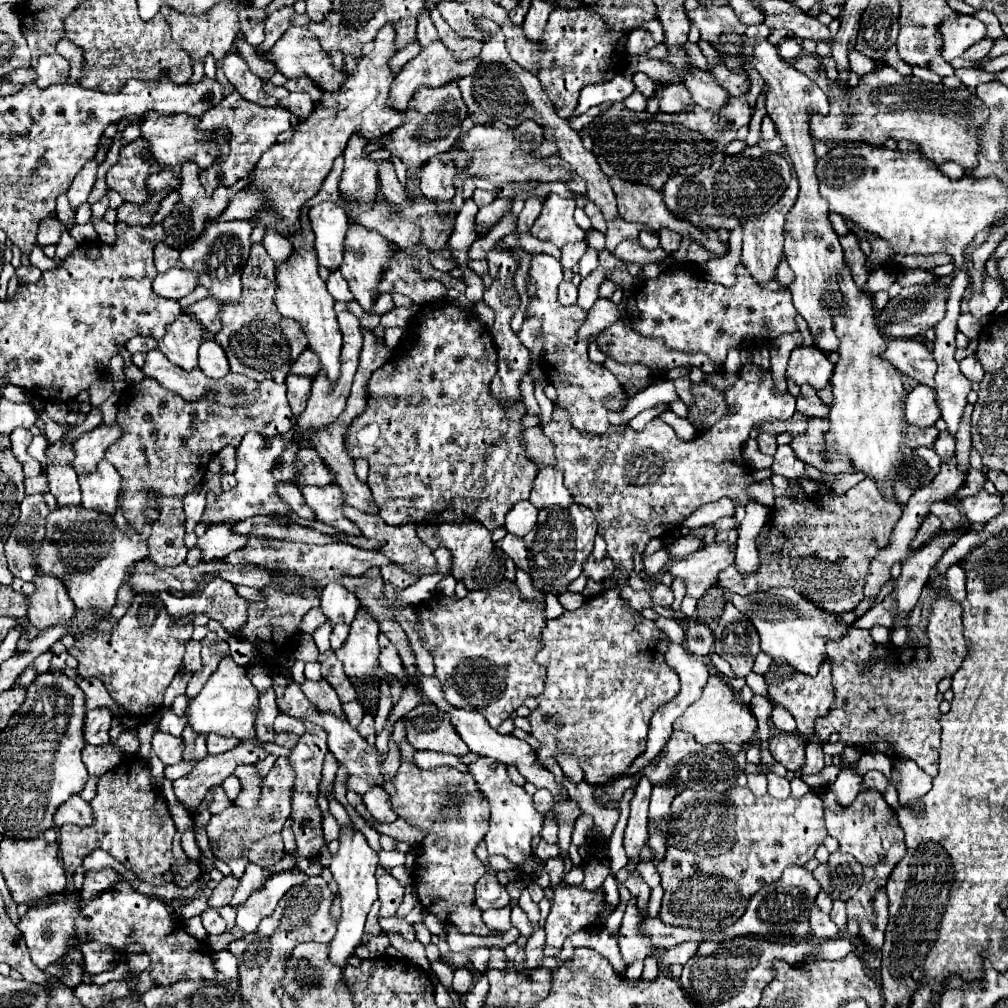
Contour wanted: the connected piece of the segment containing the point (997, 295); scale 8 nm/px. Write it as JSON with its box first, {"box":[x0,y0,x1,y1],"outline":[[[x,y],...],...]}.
{"box":[970,276,1004,320],"outline":[[[984,276],[984,288],[982,288],[982,292],[970,298],[970,314],[976,316],[978,320],[990,316],[996,310],[996,306],[1000,304],[1002,294],[1004,294],[1004,286],[1002,286],[1002,282],[1000,284],[998,282],[1000,280]]]}

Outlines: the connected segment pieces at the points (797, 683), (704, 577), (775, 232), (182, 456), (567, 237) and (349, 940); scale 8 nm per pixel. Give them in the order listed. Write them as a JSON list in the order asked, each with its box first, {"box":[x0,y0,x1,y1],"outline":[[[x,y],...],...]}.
[{"box":[764,658,834,738],"outline":[[[826,658],[820,666],[820,672],[816,676],[806,676],[806,674],[800,674],[800,672],[794,672],[790,676],[780,676],[778,668],[770,668],[766,674],[764,674],[764,680],[766,680],[766,686],[768,686],[768,698],[786,708],[796,724],[798,724],[798,734],[808,738],[814,734],[814,722],[816,718],[820,716],[826,716],[834,704],[834,688],[832,688],[832,662]]]},{"box":[668,544,734,598],"outline":[[[710,544],[686,558],[670,560],[668,572],[686,586],[686,596],[700,598],[718,580],[718,572],[734,560],[734,544]]]},{"box":[742,176,799,282],"outline":[[[792,176],[784,196],[770,208],[770,212],[762,214],[760,218],[746,222],[742,226],[744,230],[744,246],[742,246],[742,264],[748,268],[748,272],[752,274],[754,280],[764,282],[764,280],[774,280],[776,274],[776,266],[782,260],[782,248],[784,248],[784,222],[786,222],[786,214],[790,212],[792,204],[796,202],[796,196],[799,193],[799,183],[796,176]]]},{"box":[104,377,296,568],"outline":[[[148,377],[128,388],[128,394],[120,398],[116,416],[122,436],[106,450],[104,458],[122,476],[124,488],[118,494],[118,502],[136,532],[142,532],[148,522],[144,514],[148,500],[154,500],[158,506],[160,518],[152,522],[154,530],[148,538],[148,560],[158,568],[180,566],[188,554],[184,546],[186,516],[182,498],[202,484],[210,458],[224,446],[238,448],[246,432],[260,432],[262,436],[288,434],[296,418],[286,400],[286,384],[276,384],[274,380],[262,380],[256,402],[240,408],[222,406],[212,396],[186,402],[180,394],[166,392],[156,380]]]},{"box":[530,194,586,248],"outline":[[[548,194],[546,204],[530,228],[530,234],[548,240],[562,248],[566,242],[580,242],[584,240],[586,232],[574,222],[572,212],[576,208],[574,198],[562,198],[558,194]]]},{"box":[328,826,378,968],"outline":[[[348,826],[348,828],[342,828],[340,850],[338,850],[336,856],[332,856],[332,864],[328,868],[332,872],[332,878],[338,884],[338,896],[340,896],[340,902],[342,902],[342,914],[340,914],[340,922],[338,922],[338,932],[330,942],[328,958],[330,958],[330,962],[334,966],[346,968],[348,960],[354,956],[354,950],[362,944],[366,916],[368,916],[372,904],[378,898],[376,896],[376,878],[374,878],[374,872],[378,868],[378,856],[368,846],[364,834],[360,834],[352,826]]]}]

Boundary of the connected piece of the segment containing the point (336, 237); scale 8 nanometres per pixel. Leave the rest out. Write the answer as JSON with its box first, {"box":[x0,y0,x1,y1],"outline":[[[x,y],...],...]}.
{"box":[308,202,348,270],"outline":[[[322,202],[308,212],[312,232],[316,236],[314,248],[318,254],[318,264],[336,270],[344,256],[344,236],[348,230],[346,212],[334,202]]]}

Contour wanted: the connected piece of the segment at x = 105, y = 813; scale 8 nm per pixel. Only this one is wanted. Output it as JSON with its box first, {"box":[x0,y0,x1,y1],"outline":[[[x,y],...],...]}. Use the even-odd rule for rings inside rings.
{"box":[58,756,176,886],"outline":[[[124,756],[116,770],[112,768],[100,778],[98,794],[94,800],[90,800],[90,806],[94,810],[92,826],[65,824],[60,828],[58,844],[64,870],[74,874],[78,864],[82,864],[82,860],[92,850],[102,848],[110,852],[118,862],[122,862],[130,872],[134,872],[142,882],[154,886],[164,884],[162,876],[170,870],[172,840],[176,828],[160,790],[154,788],[152,792],[148,764],[142,762],[138,756]]]}

